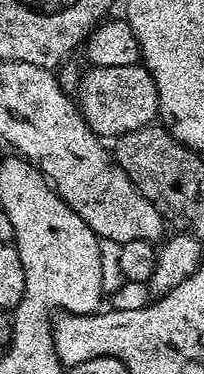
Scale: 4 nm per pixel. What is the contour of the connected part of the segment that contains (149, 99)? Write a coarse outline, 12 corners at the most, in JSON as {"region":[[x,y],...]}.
{"region":[[145,65],[90,66],[76,106],[113,140],[159,117]]}

